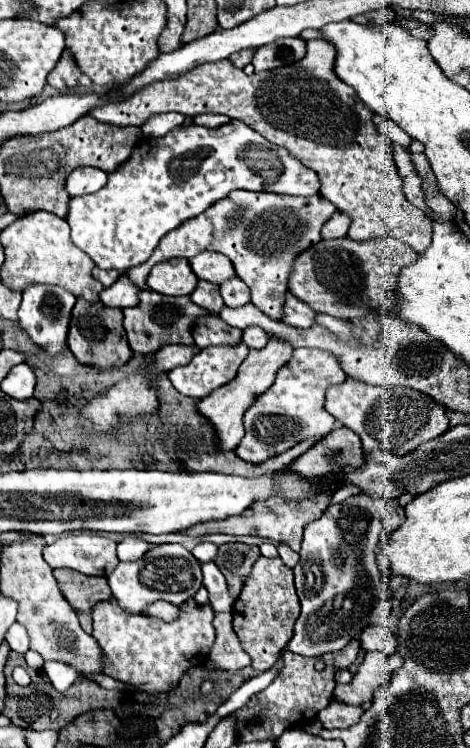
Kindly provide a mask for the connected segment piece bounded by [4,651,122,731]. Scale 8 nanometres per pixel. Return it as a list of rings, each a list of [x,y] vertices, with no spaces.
[[[12,651],[8,655],[8,663],[4,667],[4,675],[6,675],[6,707],[4,707],[4,715],[10,717],[10,721],[14,725],[18,725],[18,727],[34,729],[34,731],[46,731],[46,729],[60,731],[64,725],[68,725],[76,715],[80,715],[84,711],[116,707],[122,701],[122,691],[116,691],[116,689],[108,691],[108,689],[102,689],[96,683],[90,683],[86,679],[78,679],[66,693],[58,693],[52,687],[48,675],[42,669],[40,671],[28,669],[28,673],[32,677],[32,683],[28,687],[20,687],[12,679],[12,671],[18,665],[20,667],[26,667],[26,661],[24,661],[22,655],[18,655],[18,653]]]

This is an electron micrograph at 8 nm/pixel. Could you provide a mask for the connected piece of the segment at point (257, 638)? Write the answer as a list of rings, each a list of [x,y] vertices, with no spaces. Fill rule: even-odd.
[[[260,557],[252,573],[248,575],[244,589],[234,607],[234,631],[242,647],[252,657],[252,667],[266,671],[276,663],[276,657],[284,651],[294,633],[294,621],[300,615],[300,603],[294,589],[292,569],[286,567],[280,557],[268,559]]]

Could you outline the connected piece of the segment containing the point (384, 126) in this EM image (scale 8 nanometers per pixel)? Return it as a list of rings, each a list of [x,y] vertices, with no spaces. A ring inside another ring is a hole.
[[[378,115],[378,117],[376,117],[376,123],[378,123],[378,129],[380,129],[390,141],[394,141],[394,143],[398,143],[398,145],[404,145],[406,149],[410,147],[410,143],[412,143],[410,135],[408,135],[406,131],[402,131],[392,119]]]

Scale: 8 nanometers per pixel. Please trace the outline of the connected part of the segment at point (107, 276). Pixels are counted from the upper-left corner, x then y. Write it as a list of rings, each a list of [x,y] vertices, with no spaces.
[[[94,267],[94,277],[104,285],[104,287],[110,287],[118,277],[120,277],[120,271],[116,271],[116,269],[110,269],[110,271],[104,271],[104,269],[98,269],[98,267]]]

